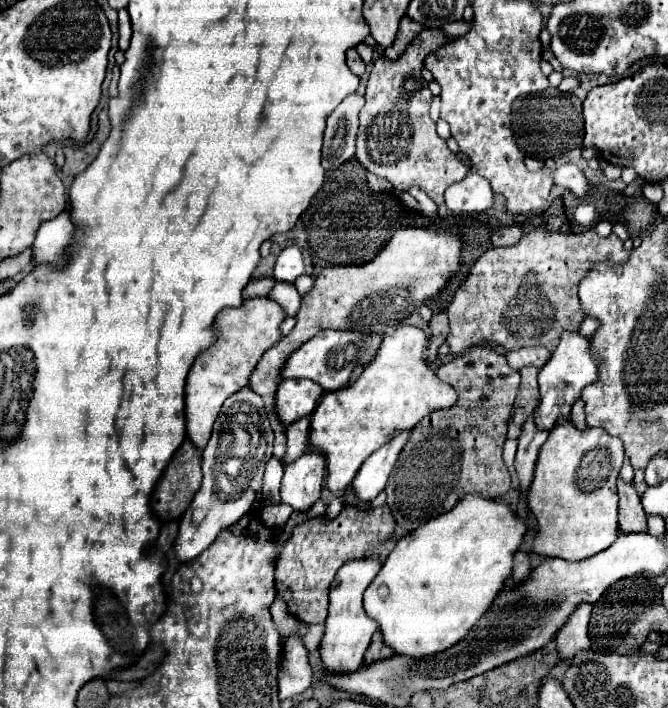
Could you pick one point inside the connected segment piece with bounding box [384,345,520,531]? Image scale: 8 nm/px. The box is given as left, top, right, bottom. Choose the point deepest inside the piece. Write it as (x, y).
(453, 452)

